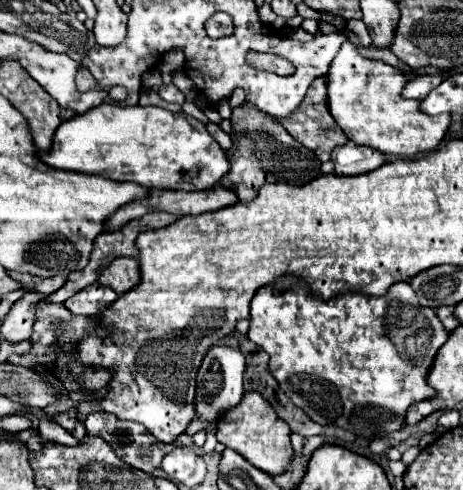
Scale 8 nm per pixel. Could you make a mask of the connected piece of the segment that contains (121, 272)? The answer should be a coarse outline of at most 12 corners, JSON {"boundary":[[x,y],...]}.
{"boundary":[[134,257],[114,259],[98,283],[118,295],[140,281]]}

